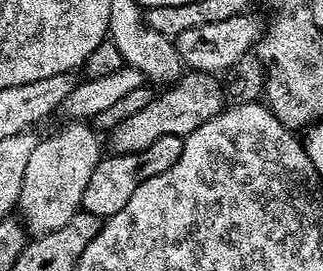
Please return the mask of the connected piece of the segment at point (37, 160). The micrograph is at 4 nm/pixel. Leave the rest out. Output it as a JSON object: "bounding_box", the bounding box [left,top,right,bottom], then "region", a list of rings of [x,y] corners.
{"bounding_box":[16,120,104,236],"region":[[[70,120],[55,132],[51,138],[35,141],[32,156],[28,156],[28,165],[24,168],[24,184],[20,184],[20,196],[16,207],[17,217],[26,228],[27,235],[37,236],[56,232],[56,228],[64,228],[72,216],[82,210],[84,188],[88,188],[88,179],[96,172],[96,164],[104,157],[104,146],[98,143],[99,131],[93,125],[82,120]]]}

